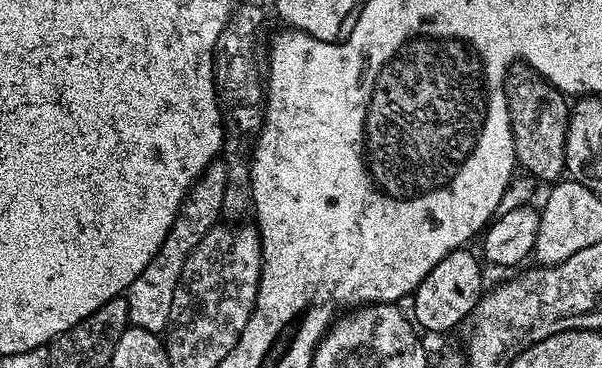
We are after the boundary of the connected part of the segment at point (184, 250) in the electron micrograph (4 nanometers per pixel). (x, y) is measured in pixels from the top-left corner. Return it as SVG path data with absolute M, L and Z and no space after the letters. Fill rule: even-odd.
M214 161L188 191L174 225L170 233L166 233L166 241L162 241L162 249L158 249L154 261L150 261L150 265L146 265L146 269L142 269L142 273L129 285L126 298L128 322L131 326L157 333L167 332L170 305L174 305L174 289L182 277L182 265L186 265L186 257L190 257L202 237L206 237L206 233L210 233L210 229L221 222L220 210L225 193L226 165L223 161Z

